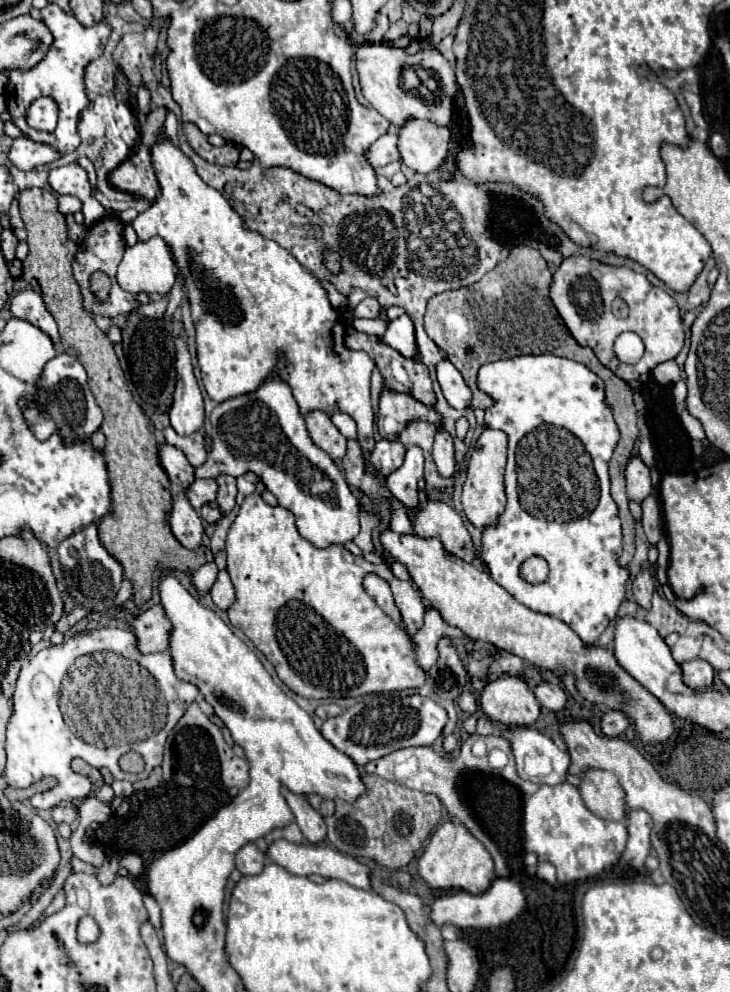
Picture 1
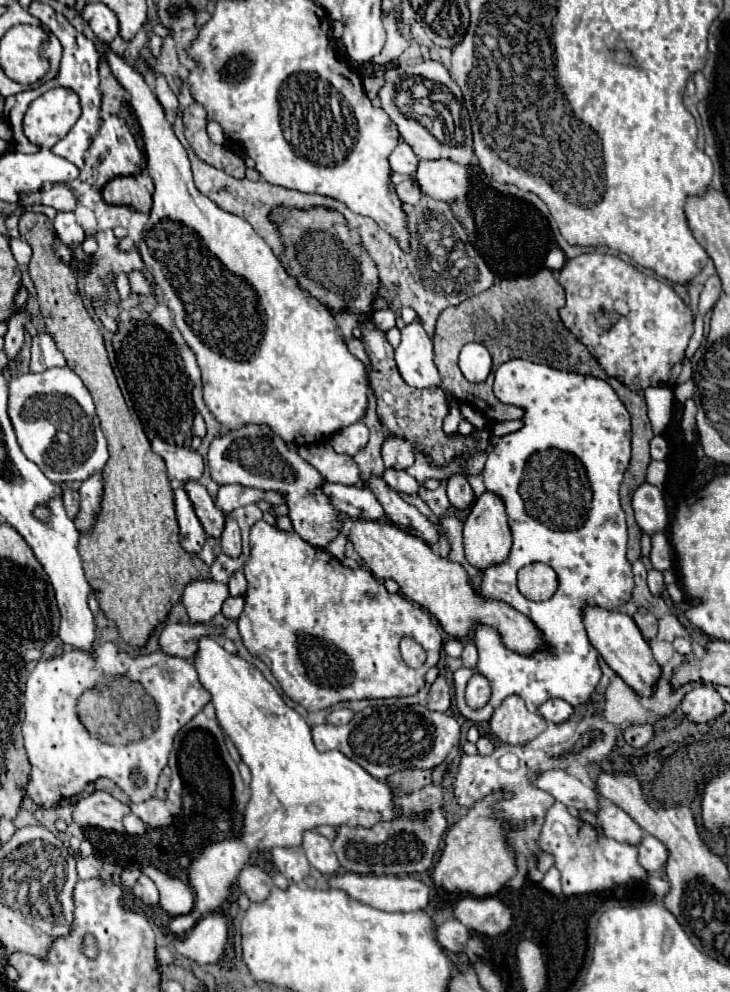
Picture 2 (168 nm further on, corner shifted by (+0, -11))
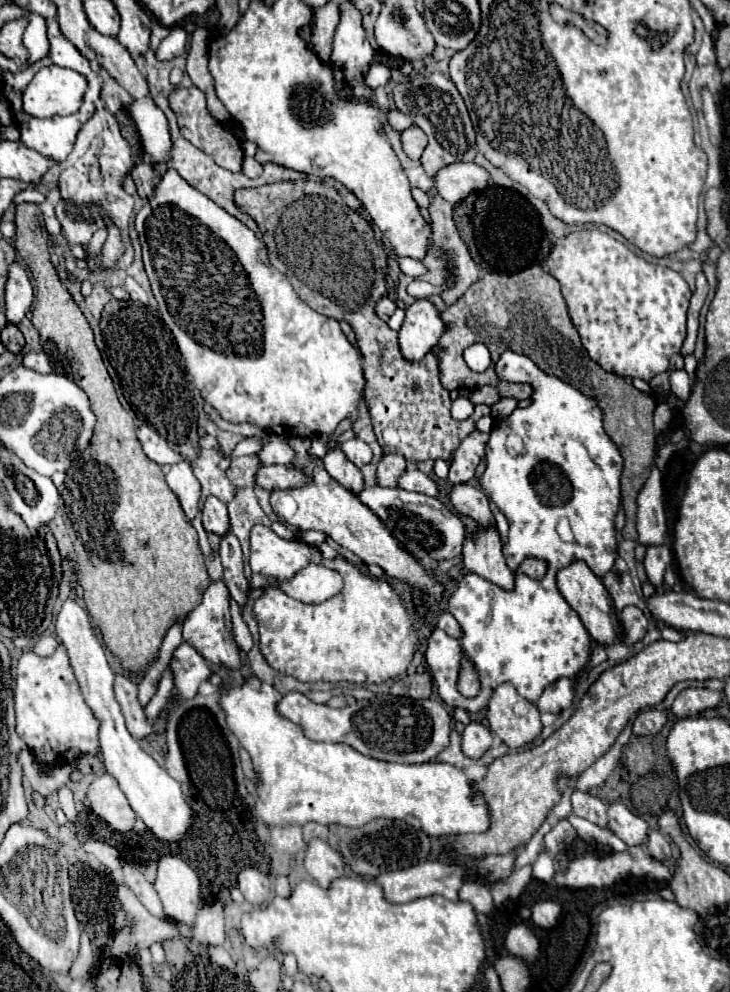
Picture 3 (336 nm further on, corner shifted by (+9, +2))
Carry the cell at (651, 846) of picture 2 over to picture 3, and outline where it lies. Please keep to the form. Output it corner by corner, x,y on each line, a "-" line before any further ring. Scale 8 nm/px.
658,829
648,831
648,839
646,839
644,847
646,847
646,853
650,853
650,857
654,857
658,861
668,861
674,853
670,841

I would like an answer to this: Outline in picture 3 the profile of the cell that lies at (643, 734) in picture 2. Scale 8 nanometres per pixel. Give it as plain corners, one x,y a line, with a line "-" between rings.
646,709
640,711
632,723
632,735
636,737
646,737
646,735
656,735
662,725
666,723
666,713
660,709

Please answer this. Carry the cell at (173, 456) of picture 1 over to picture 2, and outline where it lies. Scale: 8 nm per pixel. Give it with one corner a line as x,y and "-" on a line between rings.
187,482
185,484
185,490
195,506
195,512
205,528
205,532
211,536
211,538
219,538
223,528
225,528
225,514
215,506
211,494
207,492
207,488
199,482

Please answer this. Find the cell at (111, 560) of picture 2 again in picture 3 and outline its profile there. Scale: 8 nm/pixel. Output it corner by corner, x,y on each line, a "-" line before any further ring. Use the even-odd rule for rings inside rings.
34,203
16,205
14,213
16,223
16,251
24,259
26,267
30,267
34,283
36,283
36,303
32,311
32,325
40,333
42,349
46,351
52,369
56,373
64,373
72,377
90,397
94,413
98,417
94,437
88,449
80,455
80,459
66,471
66,503
64,511
72,523
72,543
78,561
78,579
84,589
84,601
88,613
96,627
102,631
104,643
108,649
122,661
122,665
136,673
154,661
158,655
158,647
170,629
170,625
180,617
184,619
196,605
202,601
202,593
210,585
210,577
206,573
204,557
198,547
198,535
184,517
184,511
178,503
178,497
172,493
168,483
164,481
164,473
158,463
148,459
142,451
142,445
136,437
136,425
126,409
120,405
116,397
114,383
104,367
100,351
94,343
92,329
82,315
80,307
74,303
68,289
60,283
60,277
50,263
48,253
48,233
42,221
42,213
-
108,495
118,495
116,505
108,519

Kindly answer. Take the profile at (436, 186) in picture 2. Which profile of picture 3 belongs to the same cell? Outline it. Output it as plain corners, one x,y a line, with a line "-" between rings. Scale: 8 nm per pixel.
458,161
454,165
444,165
442,169
438,169
434,177
434,189
448,203
458,203
470,191
484,189
488,181
490,181
490,175
486,173
486,169
474,163

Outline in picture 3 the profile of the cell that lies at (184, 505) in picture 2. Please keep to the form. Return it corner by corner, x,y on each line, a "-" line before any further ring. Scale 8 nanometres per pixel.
180,461
172,467
168,467
166,469
166,483
176,493
178,501
186,513
186,519
192,521
200,511
200,483
192,473
190,463

